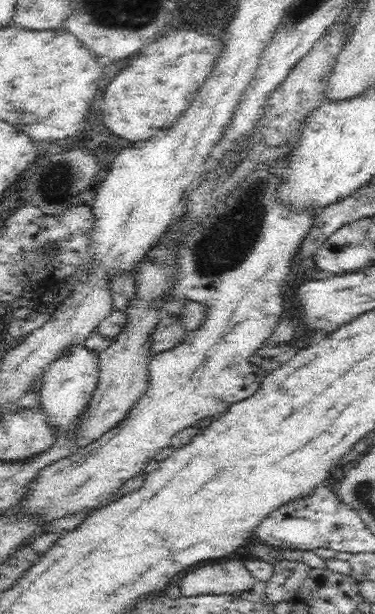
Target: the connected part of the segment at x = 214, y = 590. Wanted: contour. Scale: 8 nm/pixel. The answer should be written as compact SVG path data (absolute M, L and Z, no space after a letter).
M230 560L190 570L180 581L182 597L232 594L255 585L256 579L242 562Z

